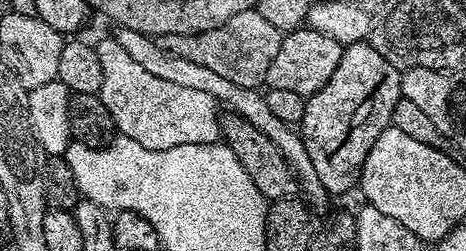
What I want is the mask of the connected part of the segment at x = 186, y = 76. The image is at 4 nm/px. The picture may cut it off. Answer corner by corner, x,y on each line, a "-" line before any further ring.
120,27
116,30
115,38
123,49
139,65
146,69
147,73
152,73
155,77
160,77
165,81
174,82
175,85
182,86
185,89
202,90
203,93
211,93
216,97
220,104
225,104
234,114
250,121
255,129
259,129
261,133
270,137
275,145
279,145
280,152
283,153
287,161
292,165
292,169
296,174
300,192
309,200
310,206
319,210
323,208
329,201
329,194
323,188
323,183
319,179
319,175
315,171
315,165
311,162
311,157
307,154
307,149
300,134
290,125
273,116
271,109
268,108
264,94
253,87
235,85
234,82
225,80
219,73
212,72
211,69
204,68
193,61
184,60
183,57
175,57
174,54
167,53
161,49
157,41
152,36
137,33
135,30
129,30
126,27

